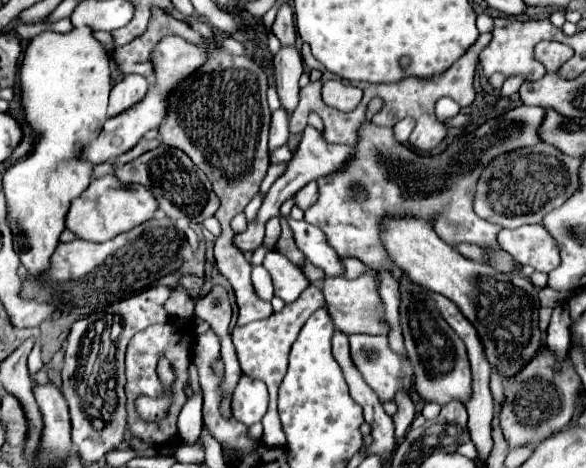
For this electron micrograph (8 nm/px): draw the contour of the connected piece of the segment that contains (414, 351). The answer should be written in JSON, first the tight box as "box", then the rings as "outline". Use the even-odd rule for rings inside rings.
{"box":[398,271,472,405],"outline":[[[402,271],[398,285],[400,285],[400,325],[406,351],[414,367],[416,393],[424,401],[436,401],[440,405],[448,403],[450,399],[466,401],[470,397],[472,377],[462,339],[458,339],[454,329],[450,329],[450,325],[442,319],[434,299],[428,295],[428,289],[414,283],[406,271]]]}

